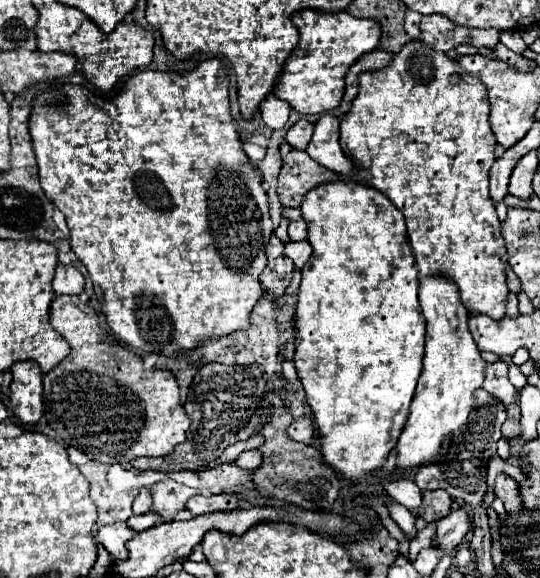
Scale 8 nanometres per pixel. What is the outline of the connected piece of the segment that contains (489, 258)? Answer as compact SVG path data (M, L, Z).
M420 38L418 40L408 40L402 50L398 54L392 56L390 64L386 64L386 68L374 70L374 72L362 72L360 78L360 92L352 102L350 112L344 116L342 124L340 124L340 144L342 150L346 154L352 156L352 160L358 164L358 180L362 180L362 184L370 184L376 190L384 192L394 206L404 214L406 218L406 226L408 226L408 240L416 258L416 266L418 266L418 276L432 276L432 274L442 274L452 278L458 288L460 288L460 296L464 306L468 308L468 312L472 314L488 314L494 320L500 320L506 314L506 300L508 300L508 286L506 286L506 272L504 272L504 262L506 262L506 246L500 234L500 220L496 216L496 208L492 198L488 196L488 172L490 166L494 164L494 148L496 148L496 138L490 130L488 124L488 96L486 96L486 86L482 84L482 80L478 80L476 76L470 76L464 72L462 76L462 68L456 60L448 58L444 52L434 52L430 46L426 46Z

